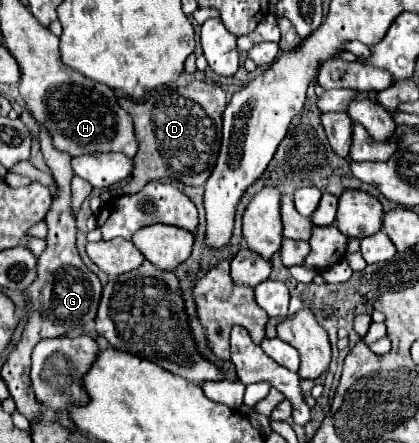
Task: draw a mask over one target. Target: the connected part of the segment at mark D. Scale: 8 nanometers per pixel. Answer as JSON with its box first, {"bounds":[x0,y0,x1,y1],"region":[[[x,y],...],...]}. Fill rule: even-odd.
{"bounds":[111,80,227,196],"region":[[[193,80],[179,88],[175,88],[175,84],[157,88],[141,102],[121,96],[119,104],[133,118],[139,150],[133,158],[137,168],[133,168],[131,182],[119,190],[111,190],[113,196],[121,192],[133,194],[151,180],[169,180],[187,186],[203,186],[207,182],[221,148],[221,114],[227,104],[221,86]]]}

